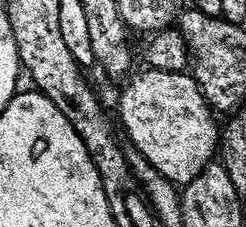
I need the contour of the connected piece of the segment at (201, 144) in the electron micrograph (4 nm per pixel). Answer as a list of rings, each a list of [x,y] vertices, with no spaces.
[[[149,67],[143,70],[143,73],[135,72],[122,89],[122,98],[118,101],[122,125],[134,144],[131,146],[142,153],[160,175],[179,187],[189,186],[197,182],[194,180],[213,157],[215,160],[220,145],[220,125],[214,122],[210,102],[189,72],[169,73]]]

